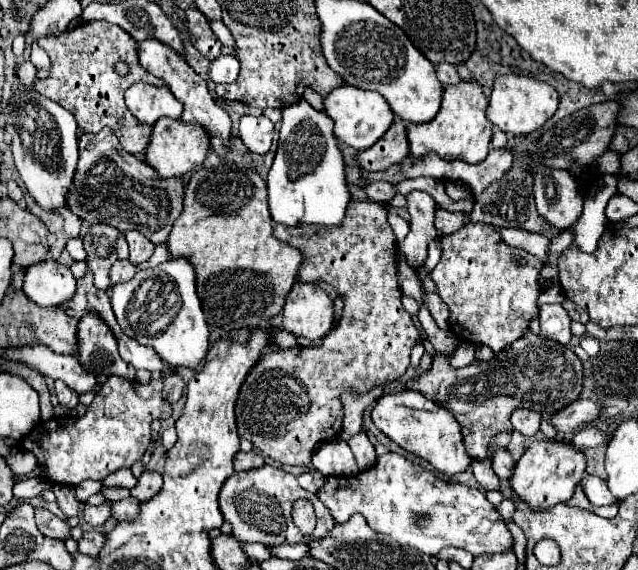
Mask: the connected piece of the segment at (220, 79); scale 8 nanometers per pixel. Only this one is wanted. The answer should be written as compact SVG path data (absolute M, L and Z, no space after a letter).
M220 55L218 59L210 61L208 77L214 83L234 83L240 73L240 63L234 55Z

